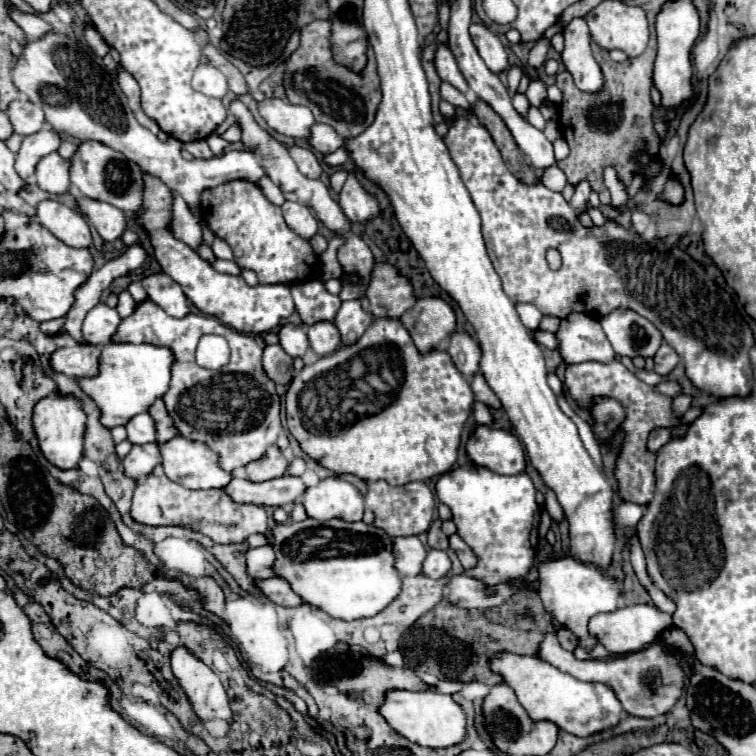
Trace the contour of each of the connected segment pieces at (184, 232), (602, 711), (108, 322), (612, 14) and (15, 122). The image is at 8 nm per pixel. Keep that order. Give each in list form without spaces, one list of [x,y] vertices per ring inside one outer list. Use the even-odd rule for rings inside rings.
[[[172,193],[172,219],[170,219],[170,231],[176,239],[184,241],[192,249],[196,249],[202,243],[202,223],[200,217],[190,211],[186,201]]]
[[[498,653],[490,667],[492,671],[500,673],[504,681],[516,691],[518,701],[528,711],[532,721],[552,721],[562,731],[568,731],[576,737],[590,737],[604,729],[612,729],[624,715],[624,709],[612,687],[604,683],[580,681],[568,673],[562,673],[540,657]]]
[[[98,303],[84,319],[82,335],[90,345],[108,345],[120,325],[120,315],[106,303]]]
[[[602,1],[586,15],[592,41],[604,49],[622,49],[628,57],[638,57],[648,43],[648,19],[642,7],[620,1]]]
[[[28,99],[12,101],[8,111],[6,111],[6,115],[10,117],[14,131],[18,135],[22,135],[22,137],[38,133],[46,123],[44,111],[38,105],[34,105],[32,101],[28,101]]]

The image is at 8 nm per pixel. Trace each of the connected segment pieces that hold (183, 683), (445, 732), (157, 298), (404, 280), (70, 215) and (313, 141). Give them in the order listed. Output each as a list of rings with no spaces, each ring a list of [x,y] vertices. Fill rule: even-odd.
[[[182,645],[172,651],[170,663],[180,687],[186,691],[196,715],[202,721],[232,721],[226,689],[220,677],[202,659],[198,659],[188,647]]]
[[[392,691],[388,693],[384,705],[380,705],[380,713],[392,725],[392,729],[422,747],[452,747],[464,743],[468,737],[466,711],[452,699],[452,695],[434,691]]]
[[[166,273],[148,275],[142,279],[142,285],[144,285],[148,297],[156,305],[160,305],[168,315],[186,317],[188,313],[192,313],[188,297],[180,289],[180,285],[176,285],[176,281],[172,281],[172,277],[168,277]]]
[[[376,263],[366,289],[370,311],[374,317],[400,317],[416,303],[416,293],[410,277],[402,275],[392,263]]]
[[[42,201],[38,205],[38,221],[62,243],[74,249],[90,247],[92,233],[88,221],[74,209],[58,203],[58,201]]]
[[[316,125],[316,129],[312,129],[312,137],[308,139],[310,147],[314,151],[318,151],[318,153],[324,153],[324,155],[332,153],[332,151],[336,151],[340,147],[344,147],[344,141],[346,139],[342,139],[336,133],[336,129],[330,127],[330,125]]]

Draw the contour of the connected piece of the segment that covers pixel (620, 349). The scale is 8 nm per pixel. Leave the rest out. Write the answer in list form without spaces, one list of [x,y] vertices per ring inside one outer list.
[[[616,309],[600,323],[620,357],[654,357],[662,345],[662,333],[632,309]]]

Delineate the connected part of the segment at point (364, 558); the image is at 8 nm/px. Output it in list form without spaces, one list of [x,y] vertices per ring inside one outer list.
[[[340,519],[276,525],[272,529],[276,573],[286,579],[306,603],[334,619],[354,621],[384,611],[402,591],[404,577],[394,565],[394,541],[376,525]]]

